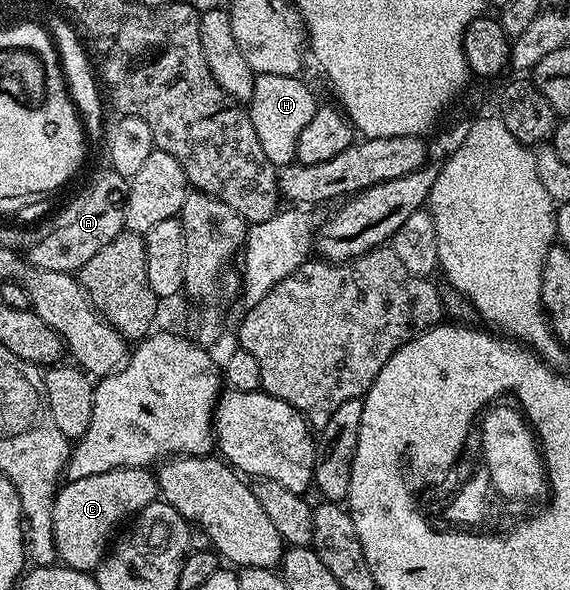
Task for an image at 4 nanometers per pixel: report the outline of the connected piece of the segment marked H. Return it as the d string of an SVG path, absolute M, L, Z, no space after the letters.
M257 74L254 80L252 99L246 104L250 120L254 124L254 133L258 135L258 144L262 144L262 152L266 152L266 160L277 168L291 166L296 162L298 136L302 136L302 128L310 124L318 105L318 99L312 90L303 82L303 77L270 76Z

